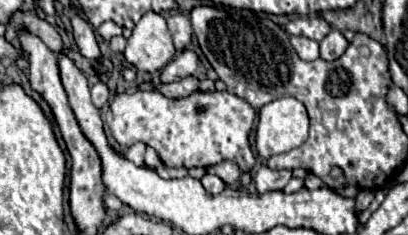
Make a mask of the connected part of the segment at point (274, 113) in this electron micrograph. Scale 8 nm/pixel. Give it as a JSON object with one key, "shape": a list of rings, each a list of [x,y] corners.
{"shape":[[[277,98],[259,110],[255,132],[257,154],[267,160],[275,154],[295,150],[307,140],[309,118],[305,106],[293,98]]]}

